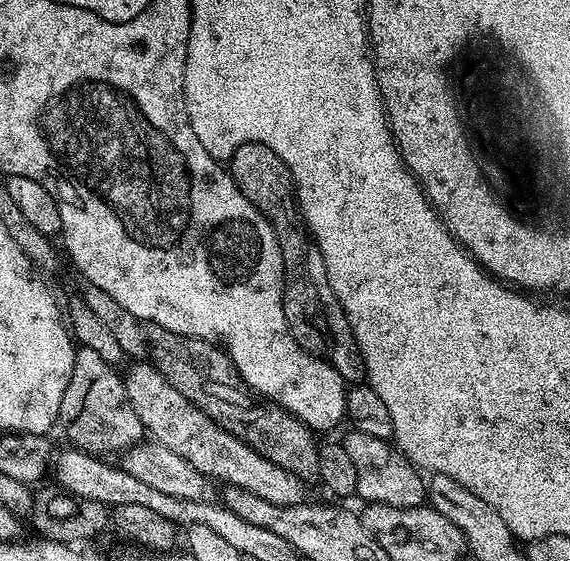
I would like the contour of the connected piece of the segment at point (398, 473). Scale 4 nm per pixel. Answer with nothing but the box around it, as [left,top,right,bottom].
[341,429,427,507]

